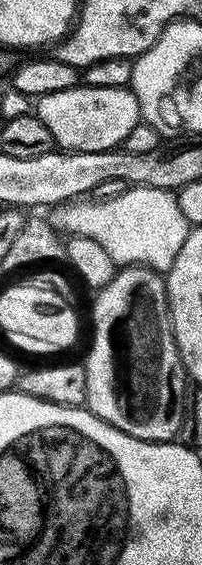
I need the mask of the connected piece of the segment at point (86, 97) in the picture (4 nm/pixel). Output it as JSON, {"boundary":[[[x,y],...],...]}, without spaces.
{"boundary":[[[79,85],[72,89],[60,89],[60,93],[41,95],[36,100],[36,113],[61,150],[112,151],[121,148],[128,133],[136,129],[142,117],[142,106],[129,86],[108,88]]]}

